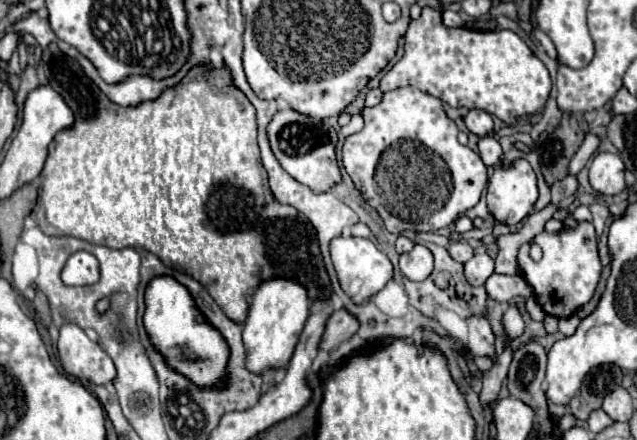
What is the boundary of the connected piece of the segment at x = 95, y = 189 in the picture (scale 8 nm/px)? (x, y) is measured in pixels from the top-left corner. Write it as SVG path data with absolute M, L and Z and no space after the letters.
M50 45L48 49L44 49L44 73L48 77L48 83L64 97L64 101L70 105L70 109L74 111L76 123L70 129L60 131L52 145L50 145L50 155L46 159L44 165L44 173L40 177L40 187L38 187L38 199L36 199L36 207L32 209L30 217L36 221L38 227L42 227L42 231L46 231L46 235L74 235L76 239L86 239L88 243L102 243L104 247L114 247L114 249L122 249L122 247L142 247L154 255L158 255L162 259L162 263L166 263L166 267L174 267L180 269L188 275L192 275L198 283L202 283L204 289L208 289L210 297L218 303L218 307L222 307L222 311L226 311L228 319L234 319L234 323L242 325L246 321L248 315L248 297L254 293L254 289L262 283L262 281L270 281L270 279L296 279L298 283L302 283L302 287L306 287L308 291L308 299L310 303L314 301L324 301L330 299L332 295L332 283L328 277L328 271L324 267L322 261L322 253L320 253L320 245L316 241L316 231L312 227L312 223L294 207L290 205L280 205L270 187L268 187L268 175L266 169L260 163L260 155L258 155L258 143L256 143L256 113L252 103L232 85L232 77L228 73L226 67L222 67L222 71L226 73L226 79L220 77L220 69L208 67L204 69L192 69L186 79L174 87L164 91L156 101L146 101L138 107L120 107L116 103L112 103L108 97L96 97L96 85L84 77L80 71L78 75L72 73L72 59L66 57L64 53L60 53L60 49L56 45Z

